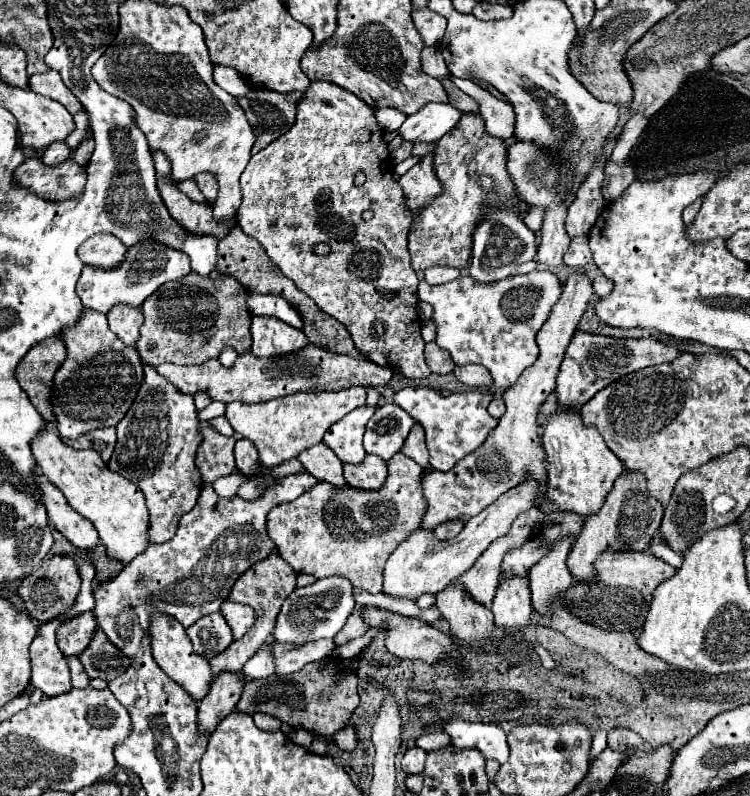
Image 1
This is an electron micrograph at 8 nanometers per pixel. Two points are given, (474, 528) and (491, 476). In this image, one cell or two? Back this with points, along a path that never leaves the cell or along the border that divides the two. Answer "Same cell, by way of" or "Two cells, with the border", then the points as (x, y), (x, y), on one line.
Two cells, with the border (465, 521), (481, 513), (483, 509), (490, 507), (503, 493), (522, 483), (528, 476), (538, 479), (542, 486)

